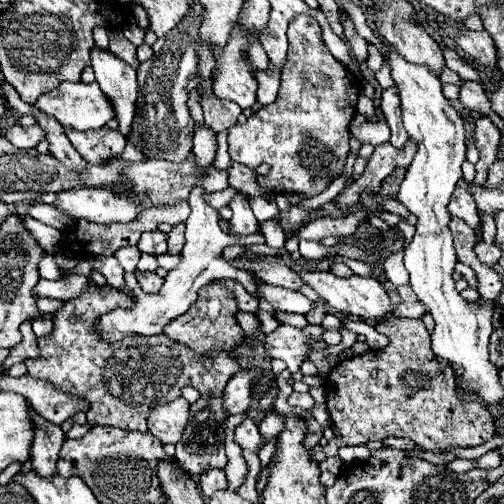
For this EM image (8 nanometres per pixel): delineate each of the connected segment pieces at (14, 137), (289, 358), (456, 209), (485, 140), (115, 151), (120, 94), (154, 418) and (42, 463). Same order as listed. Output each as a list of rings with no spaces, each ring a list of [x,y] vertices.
[[[12,125],[6,129],[6,139],[18,147],[18,149],[32,149],[38,145],[38,141],[46,137],[46,133],[38,127],[38,125],[32,125],[32,127],[22,127],[22,125]]]
[[[312,323],[302,329],[292,325],[278,325],[278,329],[264,339],[266,351],[272,359],[282,359],[290,373],[296,373],[310,351],[310,343],[320,341],[324,331],[326,329],[322,325]]]
[[[456,187],[456,193],[452,195],[452,199],[448,203],[448,211],[450,211],[452,217],[466,221],[466,225],[470,225],[474,231],[480,227],[480,217],[478,217],[474,197],[466,189]]]
[[[488,117],[476,119],[474,129],[474,145],[480,151],[480,161],[476,163],[476,185],[482,185],[488,179],[488,169],[496,161],[498,149],[500,149],[500,131],[494,127],[494,123]]]
[[[64,127],[64,130],[74,149],[92,163],[104,163],[112,157],[120,157],[126,147],[126,137],[120,131],[112,131],[108,127],[92,131],[76,131]]]
[[[96,45],[92,47],[90,59],[92,59],[96,83],[114,103],[116,119],[120,123],[118,129],[124,135],[128,135],[134,109],[136,109],[136,95],[138,95],[136,69],[132,69],[130,65],[124,65],[124,61],[120,61],[118,57],[112,57],[108,49],[100,49]]]
[[[184,397],[156,407],[148,417],[148,429],[162,443],[178,443],[188,423],[188,401]]]
[[[32,411],[32,423],[36,425],[36,433],[32,439],[32,449],[30,449],[32,467],[38,475],[50,477],[56,473],[58,451],[66,437],[60,425],[52,425],[50,421],[44,421],[44,417],[36,415],[34,411]]]

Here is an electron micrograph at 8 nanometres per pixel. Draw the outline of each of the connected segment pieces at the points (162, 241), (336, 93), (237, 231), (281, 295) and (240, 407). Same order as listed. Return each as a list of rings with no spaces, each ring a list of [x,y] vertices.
[[[146,231],[142,233],[140,241],[138,241],[138,249],[142,253],[150,253],[150,255],[160,255],[160,253],[166,253],[166,239],[168,235],[162,233],[162,231]]]
[[[294,17],[288,27],[288,43],[288,61],[282,69],[276,103],[260,107],[244,125],[236,125],[228,131],[228,153],[232,161],[256,171],[258,185],[270,193],[302,193],[304,197],[314,197],[344,173],[346,157],[350,153],[350,121],[356,113],[358,83],[356,75],[330,55],[314,17]]]
[[[238,193],[238,197],[230,203],[230,209],[234,211],[232,219],[230,219],[230,227],[234,237],[244,237],[244,235],[252,235],[258,231],[258,221],[248,205],[248,197],[244,193]]]
[[[256,283],[256,295],[264,301],[268,301],[276,311],[288,311],[288,313],[300,313],[306,315],[312,309],[312,301],[296,291],[288,291],[284,287],[274,287],[268,283]]]
[[[250,369],[250,371],[238,371],[226,385],[224,389],[224,409],[228,409],[228,415],[238,415],[244,413],[250,403],[254,401],[252,397],[252,383],[258,381],[262,375],[260,369]]]

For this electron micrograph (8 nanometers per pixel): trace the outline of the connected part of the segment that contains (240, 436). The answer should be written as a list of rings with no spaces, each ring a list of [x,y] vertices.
[[[246,417],[246,419],[234,429],[234,441],[236,441],[242,449],[248,449],[248,451],[254,453],[254,451],[262,445],[262,437],[260,437],[260,431],[258,431],[256,423]]]

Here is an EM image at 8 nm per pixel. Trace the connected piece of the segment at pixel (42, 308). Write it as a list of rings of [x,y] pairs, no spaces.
[[[40,299],[40,301],[36,301],[40,313],[52,313],[62,307],[63,304],[64,301],[58,301],[58,299]]]

